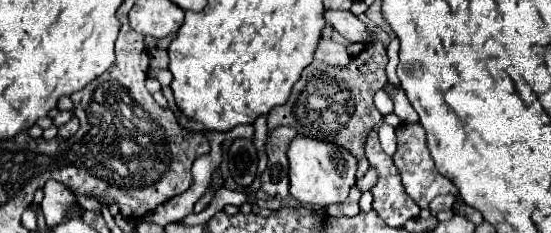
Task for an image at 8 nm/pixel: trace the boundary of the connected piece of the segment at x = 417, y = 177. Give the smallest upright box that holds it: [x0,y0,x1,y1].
[394,123,456,209]

